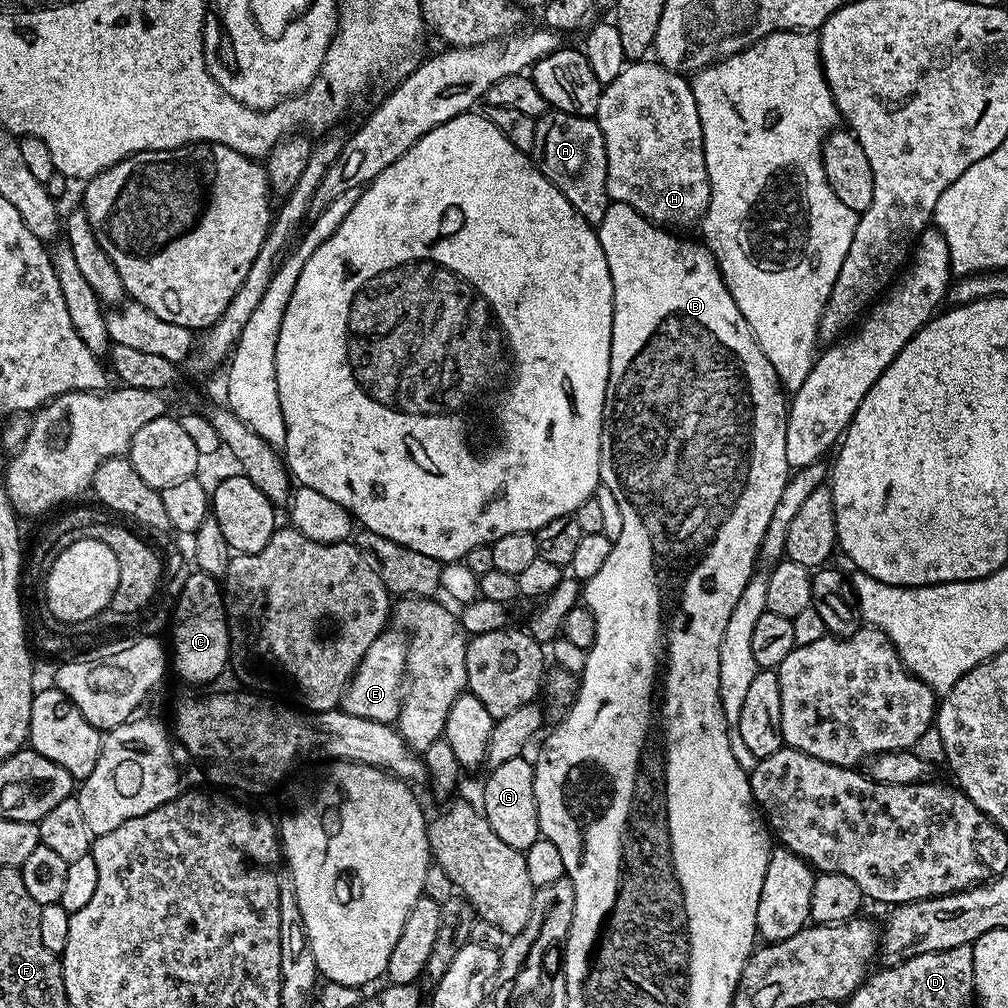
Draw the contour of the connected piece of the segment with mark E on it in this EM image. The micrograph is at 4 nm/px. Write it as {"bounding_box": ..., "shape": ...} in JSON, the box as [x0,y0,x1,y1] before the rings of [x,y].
{"bounding_box":[343,630,408,724],"shape":[[[396,630],[385,631],[378,638],[374,638],[370,650],[366,650],[358,670],[353,674],[348,691],[344,693],[343,711],[383,724],[399,721],[400,701],[406,688],[407,671],[408,646],[405,637]]]}

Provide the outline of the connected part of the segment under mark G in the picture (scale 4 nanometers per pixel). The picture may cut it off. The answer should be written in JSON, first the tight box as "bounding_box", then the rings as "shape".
{"bounding_box":[482,756,541,850],"shape":[[[524,756],[510,758],[510,762],[502,762],[502,766],[491,769],[487,773],[488,781],[484,784],[484,804],[482,811],[490,822],[490,830],[506,842],[506,846],[526,850],[541,839],[538,822],[538,806],[534,798],[534,778],[536,769],[531,759]]]}

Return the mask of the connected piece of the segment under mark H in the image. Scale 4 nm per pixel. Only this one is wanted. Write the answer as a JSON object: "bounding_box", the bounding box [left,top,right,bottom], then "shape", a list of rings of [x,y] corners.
{"bounding_box":[594,58,710,230],"shape":[[[652,58],[625,63],[614,82],[603,85],[594,117],[606,146],[606,190],[609,201],[625,204],[654,224],[672,230],[699,225],[708,213],[710,178],[704,153],[704,122],[694,102],[694,88],[679,72],[663,68]]]}

